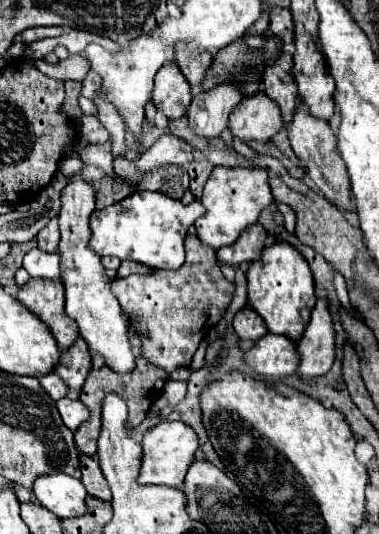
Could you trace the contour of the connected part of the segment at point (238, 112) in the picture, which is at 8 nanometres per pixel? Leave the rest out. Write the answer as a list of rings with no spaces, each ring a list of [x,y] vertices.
[[[265,92],[243,98],[229,118],[229,130],[241,140],[259,140],[269,142],[283,128],[283,118],[279,106],[267,98]]]

